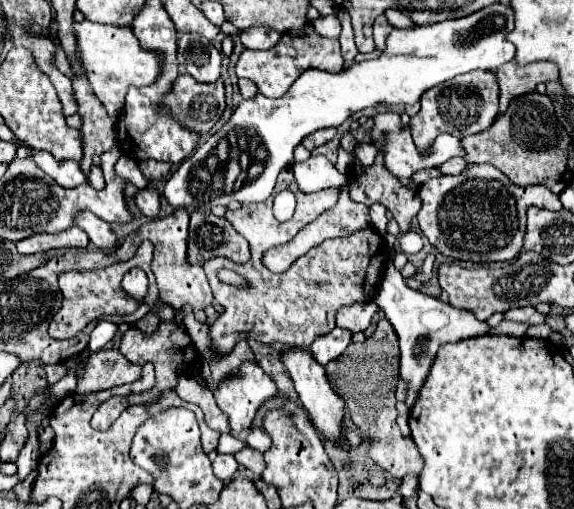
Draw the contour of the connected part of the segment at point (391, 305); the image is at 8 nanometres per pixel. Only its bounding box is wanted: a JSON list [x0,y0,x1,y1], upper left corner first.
[373,257,489,411]

